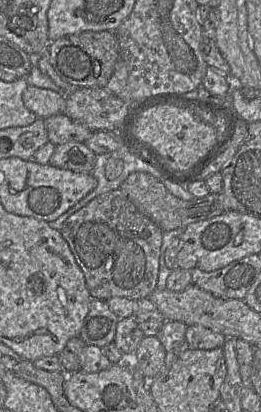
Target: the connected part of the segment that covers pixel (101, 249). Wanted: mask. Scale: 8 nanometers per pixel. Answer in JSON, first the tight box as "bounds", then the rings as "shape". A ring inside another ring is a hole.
{"bounds":[60,189,164,301],"shape":[[[116,189],[94,198],[65,221],[60,233],[82,270],[86,286],[93,299],[107,301],[114,297],[122,297],[138,300],[147,298],[156,289],[164,232],[140,213],[121,190]]]}

